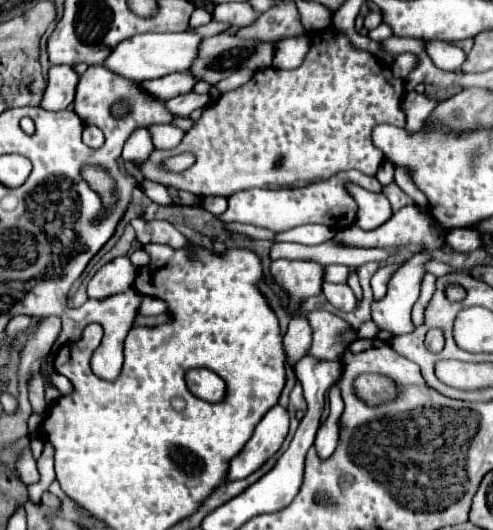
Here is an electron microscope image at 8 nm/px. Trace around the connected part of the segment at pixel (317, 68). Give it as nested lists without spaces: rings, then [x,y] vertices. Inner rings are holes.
[[[320,30],[312,34],[310,50],[302,66],[294,70],[264,68],[254,72],[254,76],[212,102],[194,126],[184,134],[182,142],[174,150],[158,152],[139,166],[144,178],[154,180],[164,186],[182,188],[192,192],[198,198],[206,196],[230,196],[246,188],[300,188],[306,184],[328,180],[330,176],[344,170],[358,170],[368,176],[374,176],[378,166],[384,160],[382,150],[372,144],[372,130],[378,124],[404,126],[404,112],[400,108],[402,100],[402,80],[394,80],[392,70],[386,64],[380,64],[366,50],[352,46],[350,38],[342,30]],[[190,152],[196,156],[196,162],[184,172],[168,172],[162,164],[164,160]]]

